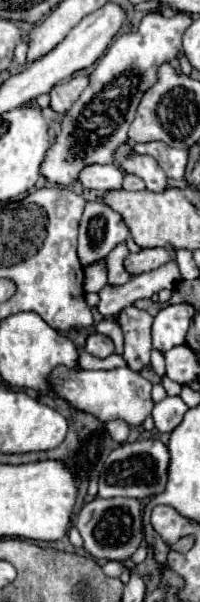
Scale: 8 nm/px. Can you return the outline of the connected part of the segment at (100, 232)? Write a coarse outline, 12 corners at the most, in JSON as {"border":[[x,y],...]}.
{"border":[[102,201],[86,203],[78,233],[82,267],[130,235]]}

